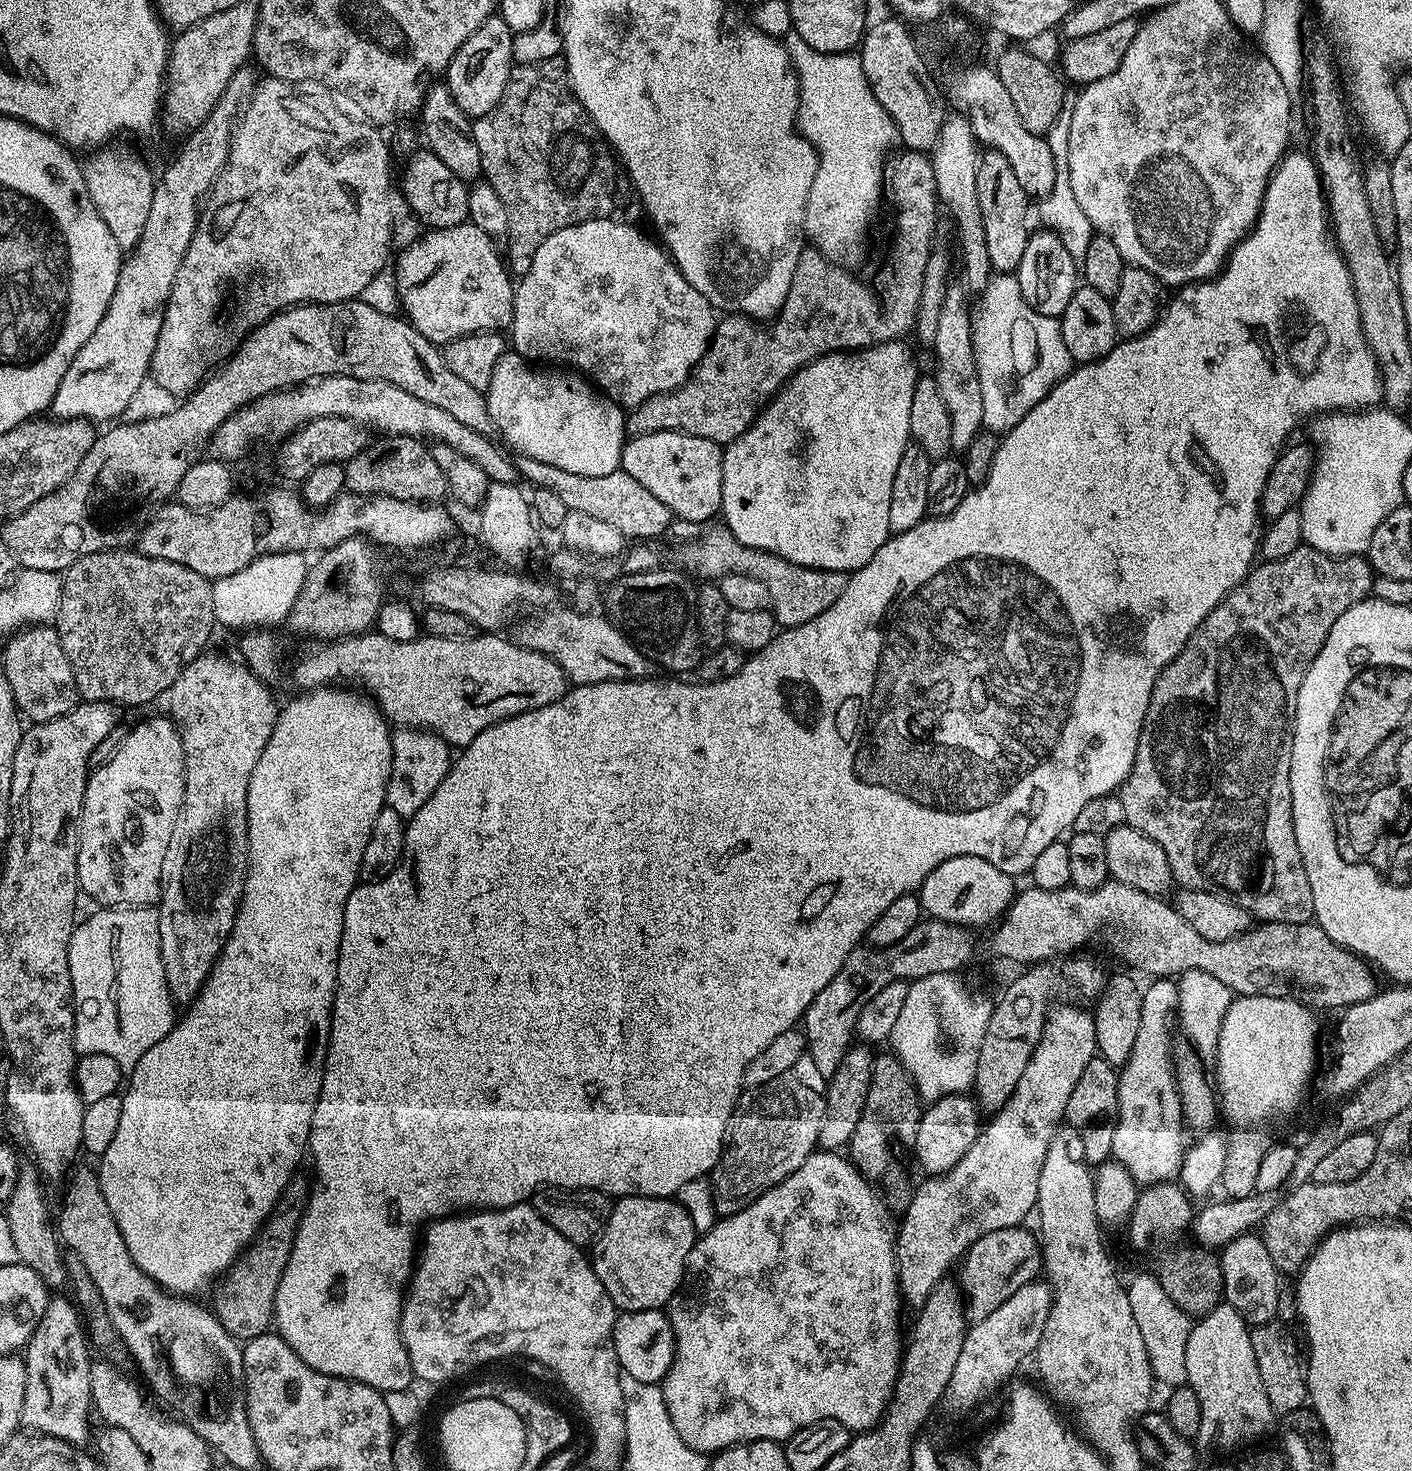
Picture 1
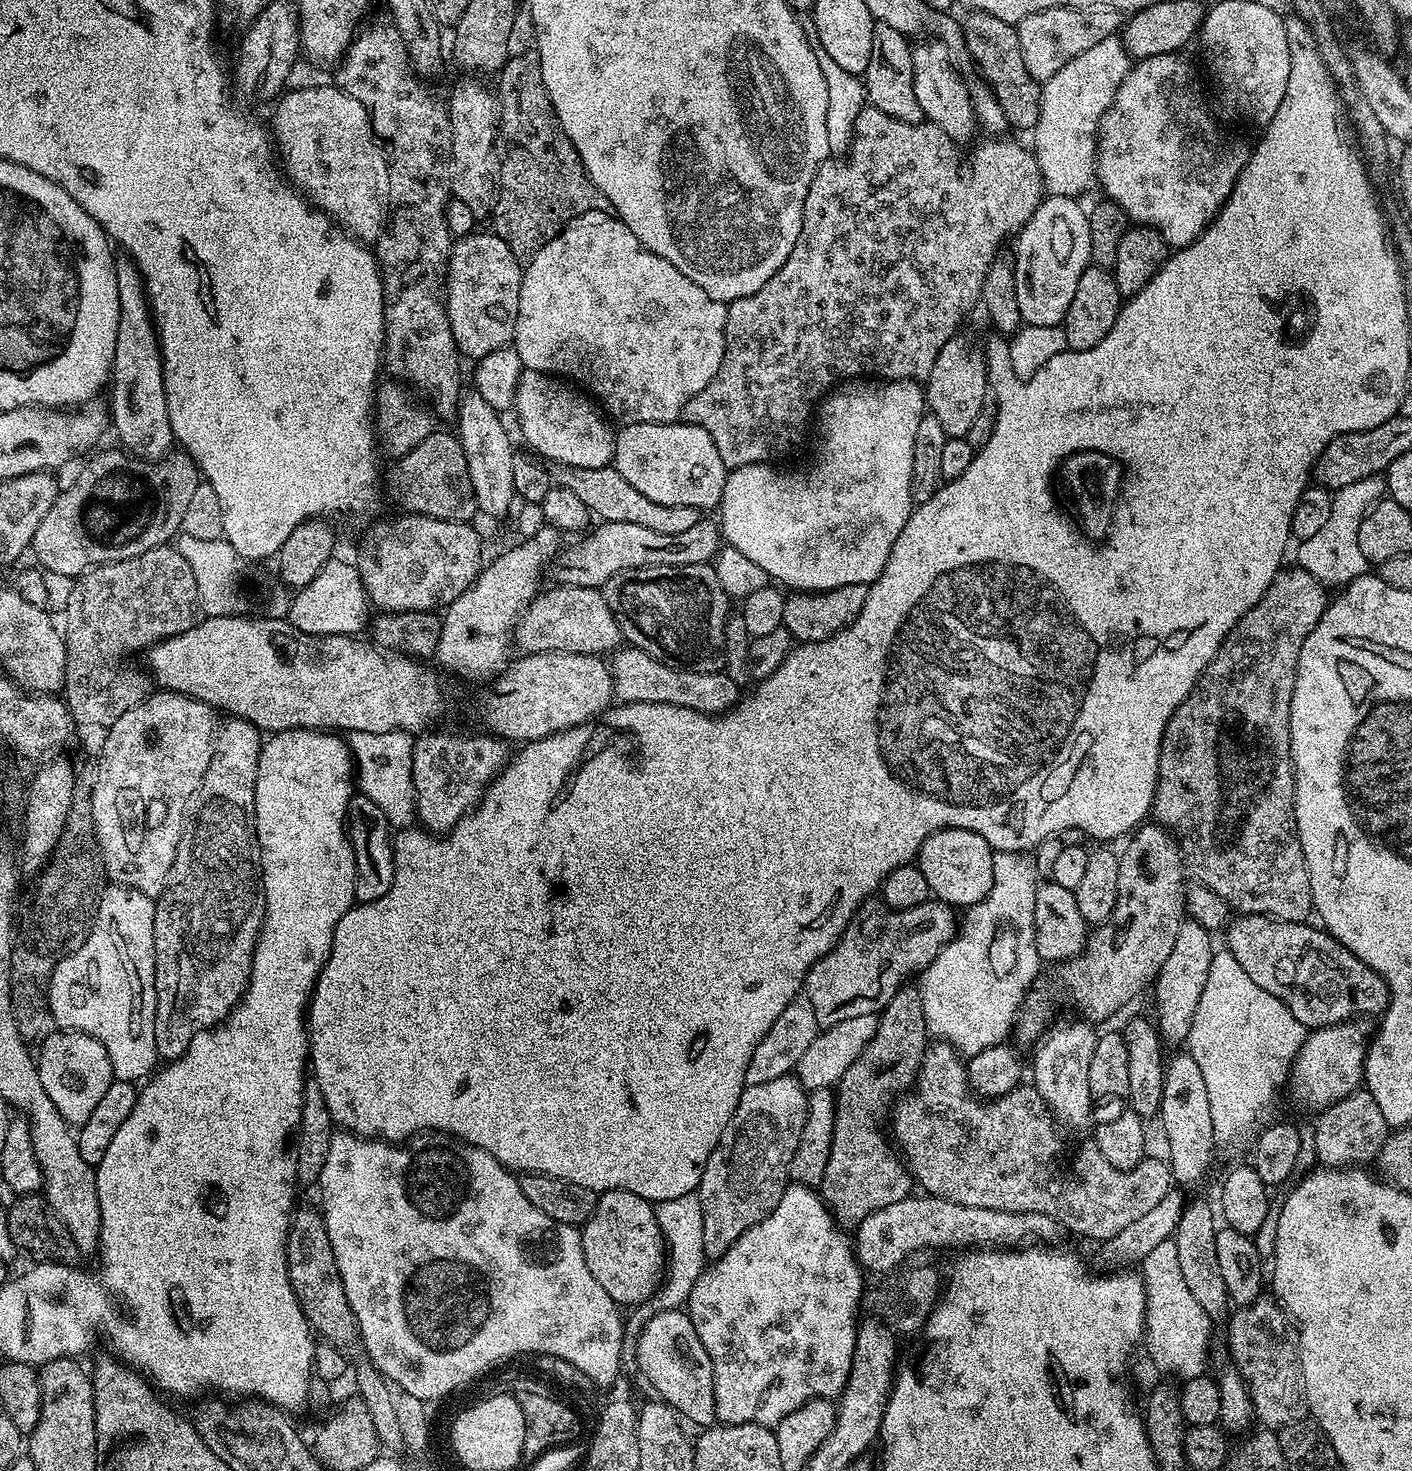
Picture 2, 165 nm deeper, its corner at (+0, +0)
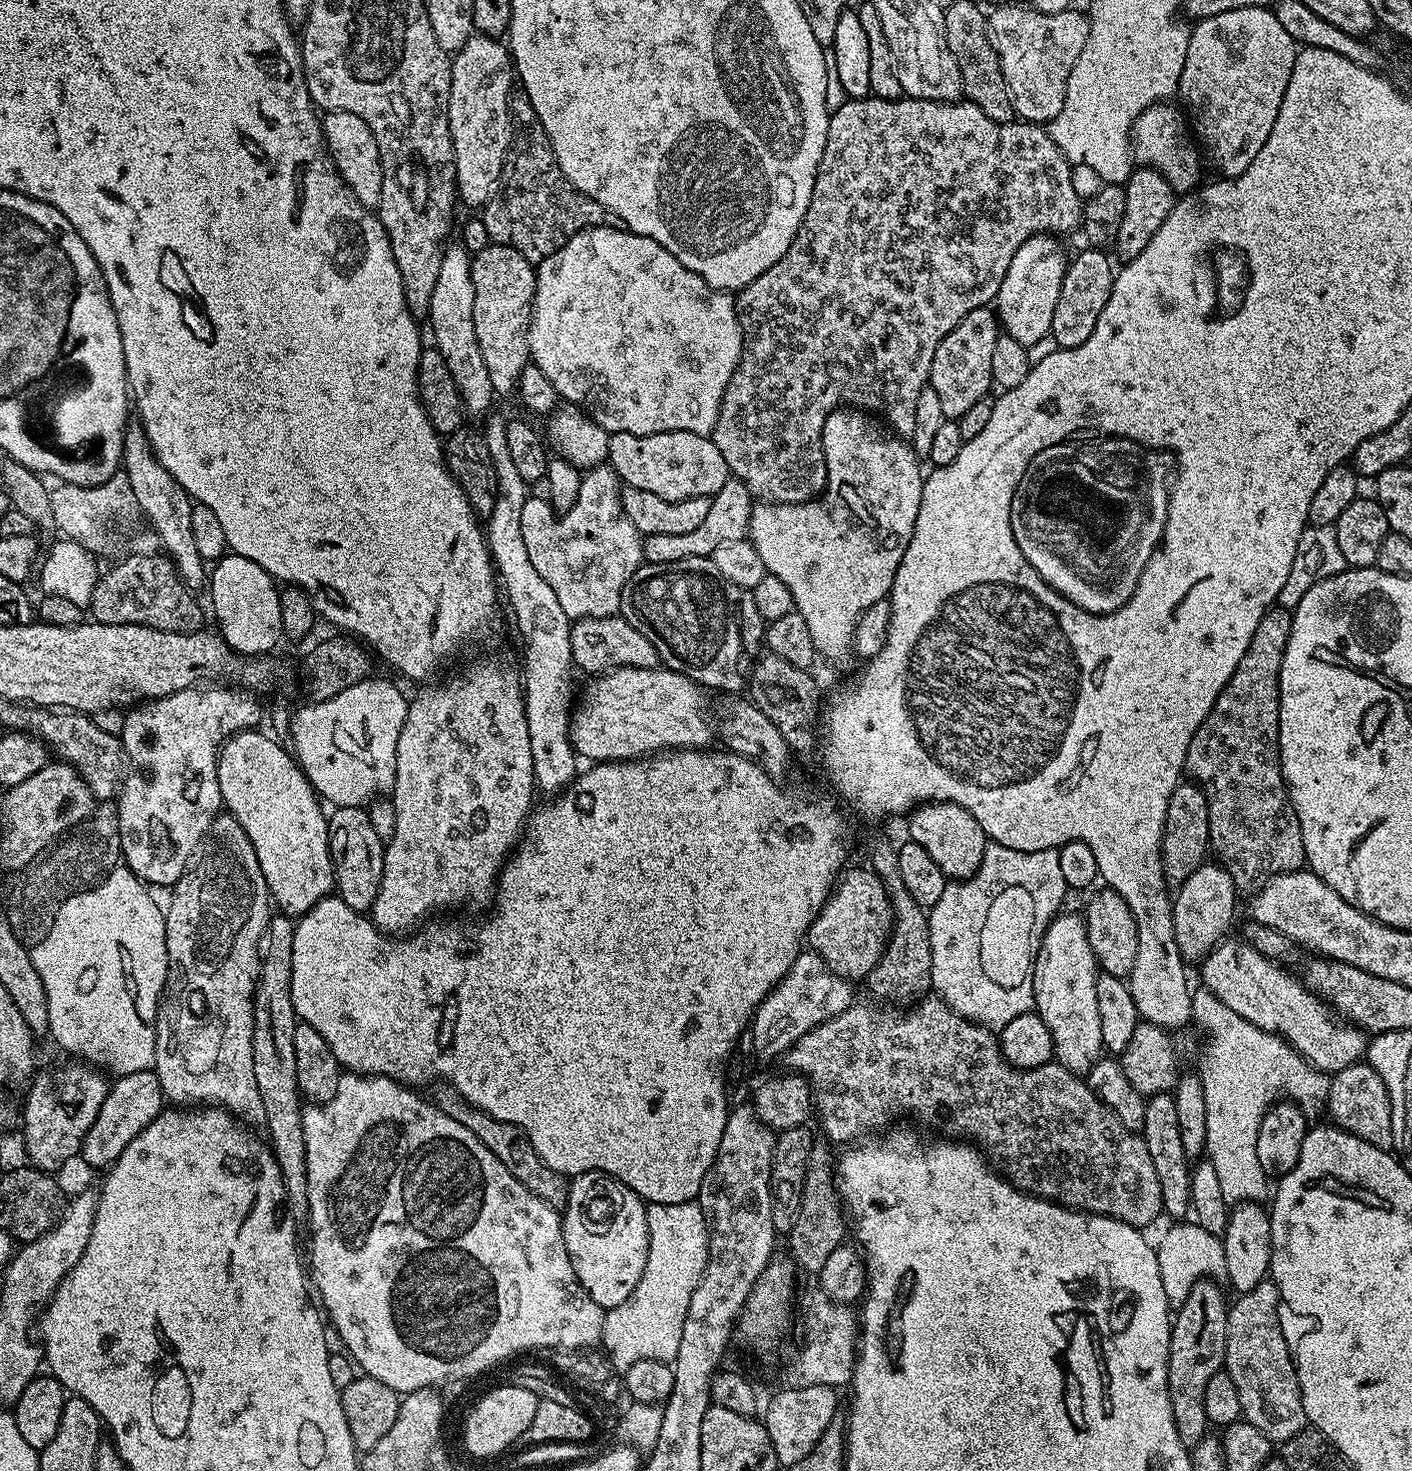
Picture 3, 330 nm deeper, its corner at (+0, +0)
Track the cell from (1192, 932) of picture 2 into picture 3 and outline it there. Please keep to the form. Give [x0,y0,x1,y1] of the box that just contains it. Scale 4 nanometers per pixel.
[1172,862,1238,962]

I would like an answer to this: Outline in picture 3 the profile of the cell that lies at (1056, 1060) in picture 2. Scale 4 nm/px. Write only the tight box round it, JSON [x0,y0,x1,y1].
[1032,912,1105,1077]

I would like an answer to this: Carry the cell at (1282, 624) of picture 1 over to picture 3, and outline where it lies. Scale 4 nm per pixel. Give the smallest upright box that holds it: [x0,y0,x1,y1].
[1184,606,1305,894]

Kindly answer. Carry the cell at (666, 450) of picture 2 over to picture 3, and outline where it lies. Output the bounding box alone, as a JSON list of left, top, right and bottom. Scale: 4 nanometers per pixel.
[607,432,730,500]

